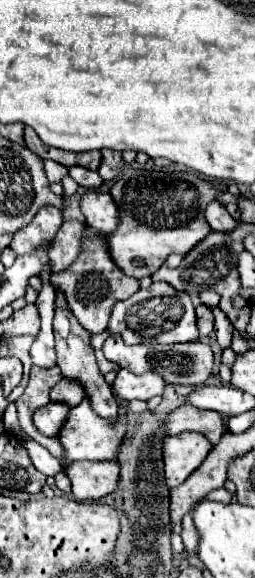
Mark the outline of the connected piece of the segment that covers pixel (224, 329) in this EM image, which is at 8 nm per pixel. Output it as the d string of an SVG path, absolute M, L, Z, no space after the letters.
M216 306L212 308L214 316L216 316L216 322L214 322L214 332L216 332L216 338L218 338L218 344L222 348L228 348L230 346L230 340L232 340L232 322L224 316L224 312Z

